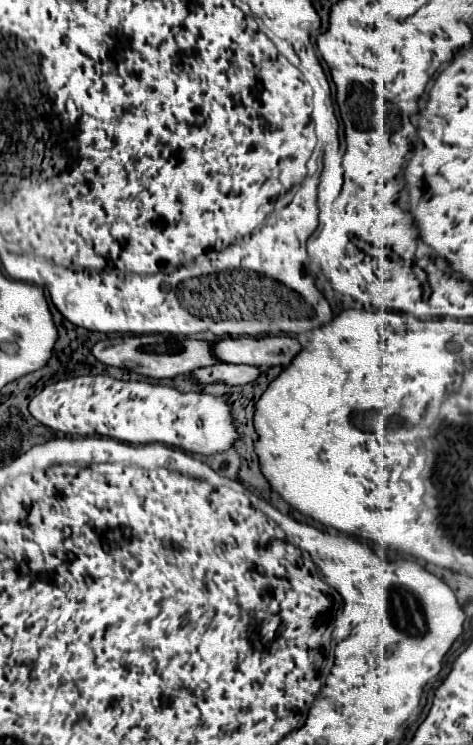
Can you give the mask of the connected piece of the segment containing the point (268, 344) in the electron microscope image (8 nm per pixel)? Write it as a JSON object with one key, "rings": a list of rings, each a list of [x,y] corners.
{"rings":[[[287,335],[239,337],[215,343],[215,353],[225,363],[245,363],[257,367],[289,365],[303,351],[303,343]]]}

